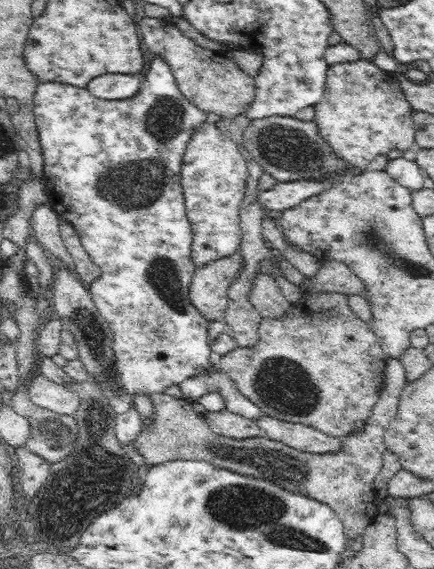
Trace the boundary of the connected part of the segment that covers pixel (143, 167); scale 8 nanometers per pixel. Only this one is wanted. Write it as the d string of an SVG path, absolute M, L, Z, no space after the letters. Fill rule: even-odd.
M154 58L150 62L150 72L146 77L146 82L141 84L138 94L130 99L106 100L92 95L88 89L78 86L70 86L69 83L58 83L53 81L40 82L35 90L32 113L35 116L39 141L44 163L44 184L48 196L51 198L52 205L58 213L61 221L73 226L76 234L81 240L84 250L91 256L92 262L102 270L101 279L92 286L88 286L88 292L92 295L98 311L107 321L114 334L115 359L111 366L111 372L114 373L113 382L104 380L96 382L104 392L108 391L114 396L128 399L130 394L146 393L164 393L164 391L174 384L180 385L190 377L200 376L204 372L210 372L215 363L211 343L208 337L208 326L210 321L199 313L190 302L187 291L190 290L191 278L195 272L193 265L193 229L190 226L188 213L185 207L185 198L183 197L183 188L181 183L181 167L183 156L190 137L193 132L203 123L207 122L207 114L200 110L192 101L187 100L182 92L178 90L178 84L175 84L175 78L171 74L170 68L165 60Z

